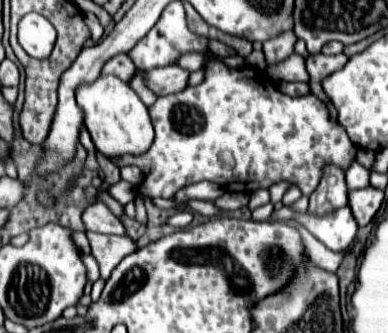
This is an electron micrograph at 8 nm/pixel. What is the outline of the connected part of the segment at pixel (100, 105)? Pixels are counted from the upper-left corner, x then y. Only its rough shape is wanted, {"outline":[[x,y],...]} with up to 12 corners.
{"outline":[[100,74],[76,90],[104,156],[142,154],[150,114],[128,82]]}

